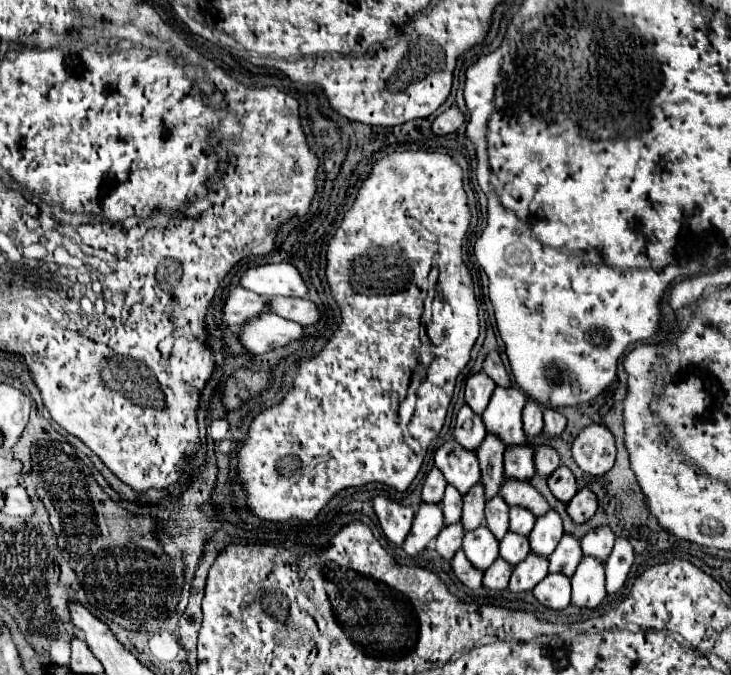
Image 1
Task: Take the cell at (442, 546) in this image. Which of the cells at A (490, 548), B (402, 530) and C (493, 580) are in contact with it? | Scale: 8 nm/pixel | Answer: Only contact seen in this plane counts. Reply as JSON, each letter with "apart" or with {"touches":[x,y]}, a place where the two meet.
{"A":{"touches":[461,542]},"B":"apart","C":"apart"}

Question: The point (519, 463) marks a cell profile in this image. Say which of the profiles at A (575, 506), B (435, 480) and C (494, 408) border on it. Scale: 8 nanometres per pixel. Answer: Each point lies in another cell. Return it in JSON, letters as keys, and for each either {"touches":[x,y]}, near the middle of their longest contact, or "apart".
{"A":"apart","B":"apart","C":{"touches":[516,445]}}

